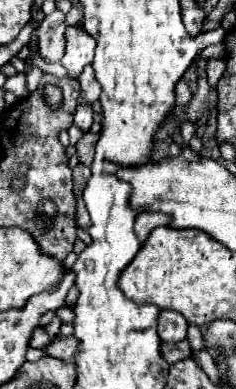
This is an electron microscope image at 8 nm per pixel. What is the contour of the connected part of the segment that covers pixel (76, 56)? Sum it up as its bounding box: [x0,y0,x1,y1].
[61,27,95,79]

